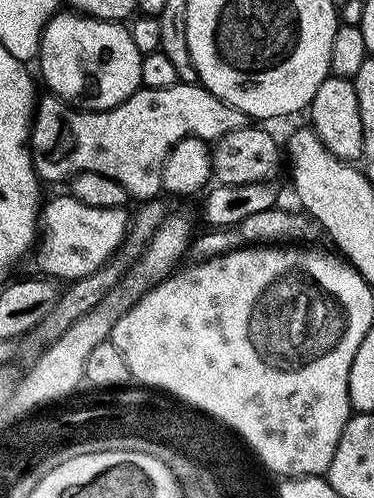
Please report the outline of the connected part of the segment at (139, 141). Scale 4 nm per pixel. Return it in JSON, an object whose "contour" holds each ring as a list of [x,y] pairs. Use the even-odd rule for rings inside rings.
{"contour":[[[177,83],[161,89],[139,88],[118,107],[89,111],[73,107],[58,97],[44,95],[39,98],[34,110],[30,148],[32,165],[41,182],[64,181],[78,173],[97,173],[106,175],[111,181],[117,181],[129,198],[137,197],[137,202],[148,202],[159,198],[162,193],[162,171],[168,153],[182,139],[197,137],[209,143],[221,141],[239,129],[247,129],[250,119],[238,107],[218,99],[210,90],[199,83]]]}

